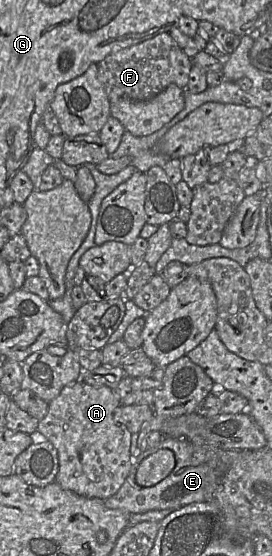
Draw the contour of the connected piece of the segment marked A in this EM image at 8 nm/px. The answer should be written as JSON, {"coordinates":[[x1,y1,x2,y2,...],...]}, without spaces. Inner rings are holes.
{"coordinates":[[79,381,65,386,60,394,48,403,48,412,39,421,37,430,58,452,59,468,55,483,63,489,88,498,105,500,118,492,133,465,132,434,120,423,120,410,121,403,113,389,106,386,93,387]]}

